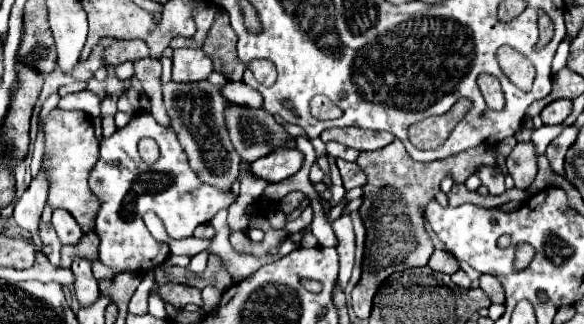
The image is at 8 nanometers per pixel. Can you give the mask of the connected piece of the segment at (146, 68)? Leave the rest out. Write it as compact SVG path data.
M145 57L145 59L135 61L135 75L141 79L145 93L151 95L151 113L153 113L155 121L161 125L171 125L169 115L163 105L161 72L162 66L159 59Z

